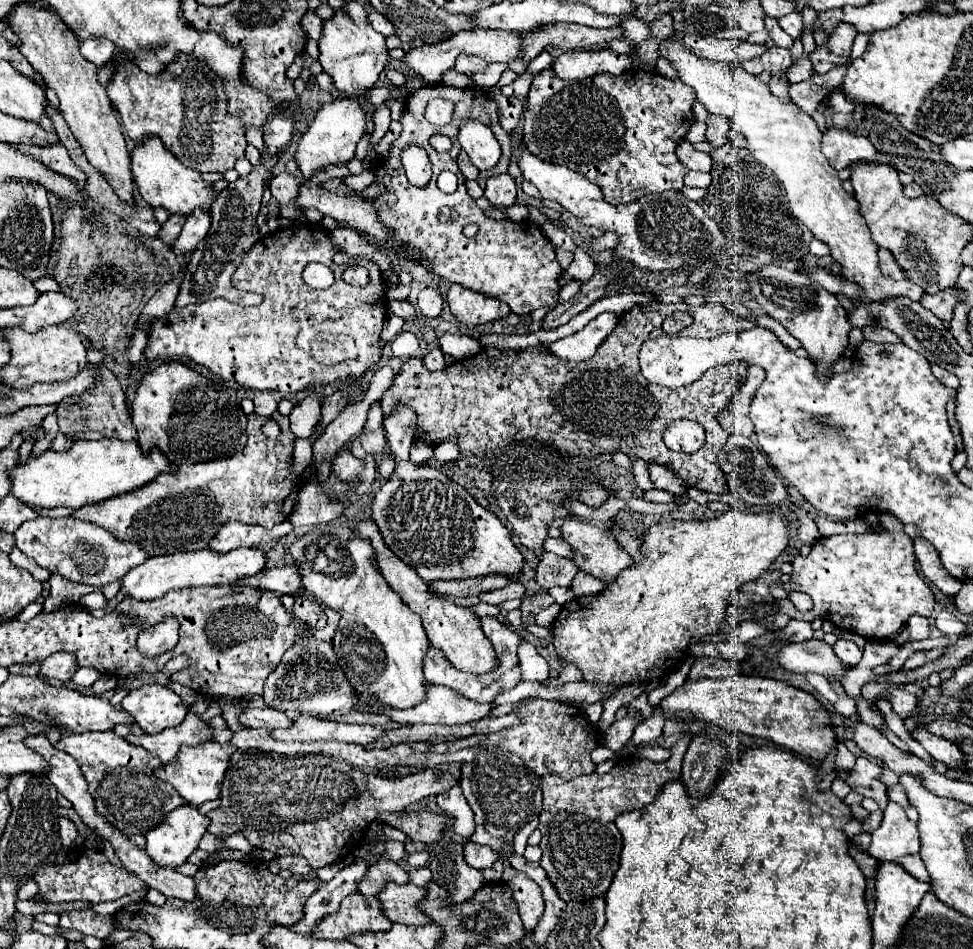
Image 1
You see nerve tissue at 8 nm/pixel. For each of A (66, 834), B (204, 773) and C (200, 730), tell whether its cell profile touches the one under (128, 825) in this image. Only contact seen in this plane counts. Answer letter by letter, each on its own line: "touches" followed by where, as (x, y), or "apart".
A: apart
B: touches (169, 783)
C: touches (145, 749)

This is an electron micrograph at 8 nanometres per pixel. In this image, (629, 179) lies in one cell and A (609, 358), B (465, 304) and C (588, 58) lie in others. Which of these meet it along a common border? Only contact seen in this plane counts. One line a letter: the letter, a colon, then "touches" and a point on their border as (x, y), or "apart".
A: apart
B: apart
C: touches (589, 76)

